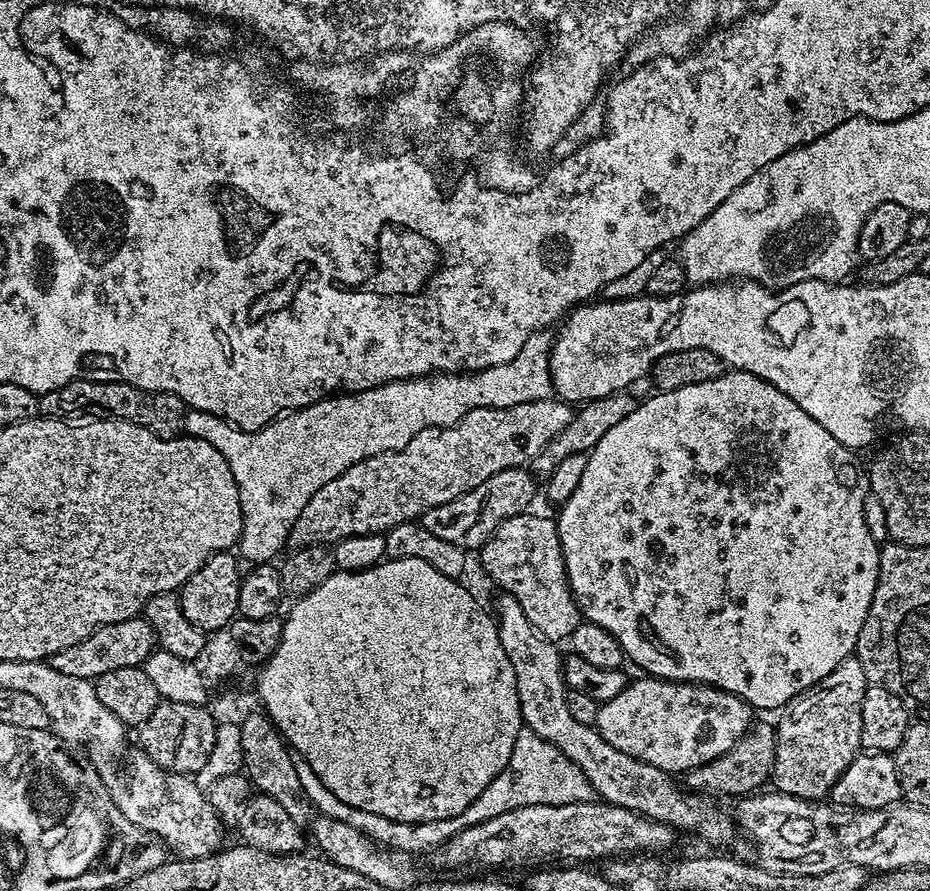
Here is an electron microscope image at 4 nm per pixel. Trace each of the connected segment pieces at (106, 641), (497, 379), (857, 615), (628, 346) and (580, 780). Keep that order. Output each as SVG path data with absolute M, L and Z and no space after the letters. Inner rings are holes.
M143 614L102 626L94 630L94 634L90 634L90 638L86 638L86 641L88 644L78 642L80 648L72 645L66 650L54 653L47 657L46 663L54 670L58 670L58 674L76 672L74 678L95 681L96 677L106 674L106 670L126 670L143 666L152 652L158 648L154 626Z
M532 344L527 345L528 352L524 352L524 356L516 360L516 364L508 363L508 368L494 366L471 374L433 374L413 376L411 380L394 380L391 384L384 384L384 392L376 392L372 388L372 396L364 396L364 400L344 400L341 395L340 404L323 404L319 400L317 404L301 408L299 412L285 414L280 419L273 420L257 432L243 432L221 416L214 416L209 412L185 411L183 431L186 433L192 428L189 436L200 432L197 438L208 436L206 442L211 446L220 444L220 448L228 452L226 462L232 460L230 470L236 468L234 478L240 490L240 506L244 513L244 528L240 531L238 541L239 555L244 555L248 560L256 560L252 562L275 561L285 551L288 534L300 517L300 496L296 496L296 488L288 488L288 484L284 484L284 488L276 488L276 500L272 500L272 488L264 488L264 480L288 480L288 476L292 476L292 468L296 468L296 472L304 472L304 468L308 468L308 472L324 472L324 468L346 470L354 466L354 462L362 462L371 456L393 452L406 446L410 438L414 438L414 434L424 428L444 427L440 420L453 420L457 424L467 414L464 408L468 410L468 404L476 404L480 408L480 400L484 400L484 408L496 408L496 400L500 400L500 408L508 408L508 400L524 396L524 392L528 392L528 388L536 384L536 364L540 364L540 360L532 356Z
M750 370L744 372L727 371L721 373L715 380L707 380L702 383L692 383L690 386L679 387L678 390L661 392L657 391L655 395L645 401L643 399L634 410L627 414L615 426L611 426L606 434L602 435L599 442L588 452L588 461L586 470L582 470L582 482L570 498L559 509L560 516L555 517L556 532L560 535L560 549L564 552L564 571L568 573L568 586L572 589L573 597L579 605L583 619L590 624L597 624L599 628L604 629L613 640L620 646L621 652L629 661L633 660L640 668L645 668L647 675L652 678L670 680L673 682L699 682L709 686L721 688L723 692L729 692L739 696L749 707L759 710L759 708L776 708L780 710L787 705L795 696L800 695L815 683L828 676L836 666L853 655L856 650L856 643L862 631L863 623L866 622L868 608L871 606L872 595L877 588L879 578L879 543L873 540L869 527L866 526L864 516L864 501L866 499L865 491L862 492L858 484L858 470L854 460L855 453L838 442L814 418L810 418L800 409L793 400L786 394L782 394L768 380L754 375Z
M592 302L573 307L563 317L560 333L555 333L548 356L552 387L555 395L565 402L587 402L627 389L630 386L627 384L634 383L643 372L645 375L654 364L632 352L632 332L628 332L632 308L616 308L610 302L588 303ZM588 376L596 376L596 380L588 380Z
M527 728L521 729L512 744L511 754L501 769L504 776L504 811L507 819L527 808L569 805L593 799L592 785L585 774L564 752Z

